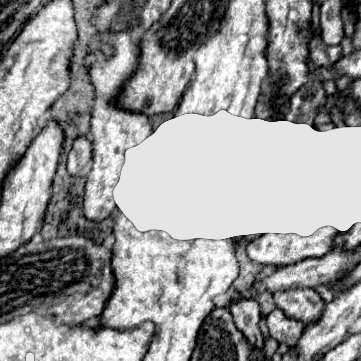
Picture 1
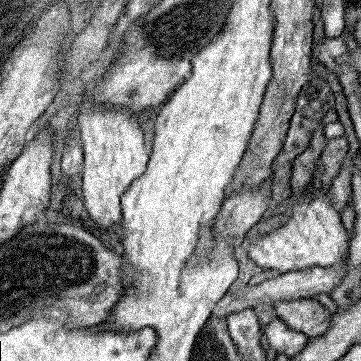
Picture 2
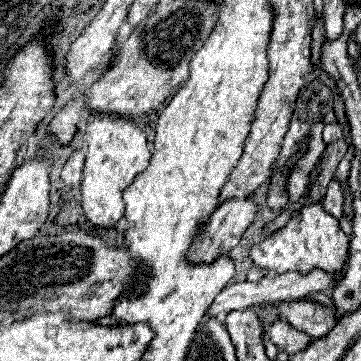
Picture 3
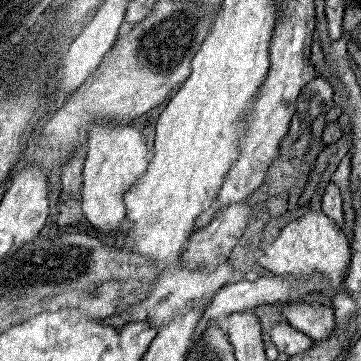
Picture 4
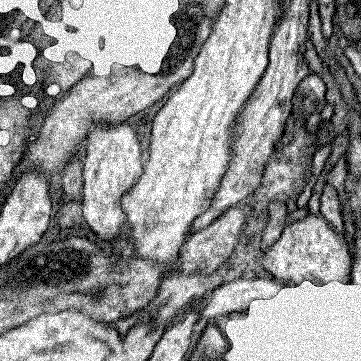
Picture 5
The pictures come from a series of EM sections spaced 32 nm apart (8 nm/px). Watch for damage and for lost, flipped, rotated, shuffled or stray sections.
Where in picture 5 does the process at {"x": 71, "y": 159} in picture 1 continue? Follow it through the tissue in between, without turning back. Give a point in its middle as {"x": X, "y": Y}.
{"x": 73, "y": 183}

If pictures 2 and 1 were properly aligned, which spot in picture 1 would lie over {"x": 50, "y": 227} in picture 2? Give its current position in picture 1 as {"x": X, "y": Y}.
{"x": 45, "y": 246}

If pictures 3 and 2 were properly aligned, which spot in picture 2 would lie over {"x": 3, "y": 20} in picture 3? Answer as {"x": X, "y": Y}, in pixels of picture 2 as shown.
{"x": 2, "y": 25}

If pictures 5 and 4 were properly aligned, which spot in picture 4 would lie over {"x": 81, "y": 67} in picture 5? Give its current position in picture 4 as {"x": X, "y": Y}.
{"x": 85, "y": 70}

